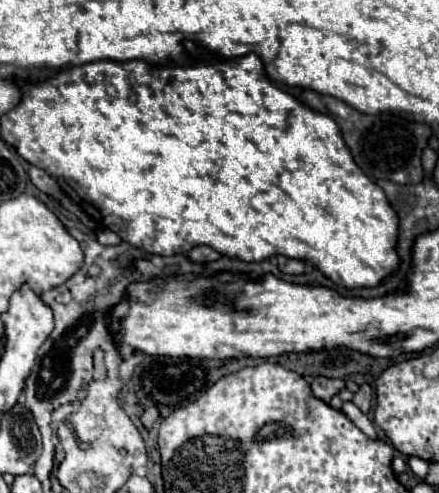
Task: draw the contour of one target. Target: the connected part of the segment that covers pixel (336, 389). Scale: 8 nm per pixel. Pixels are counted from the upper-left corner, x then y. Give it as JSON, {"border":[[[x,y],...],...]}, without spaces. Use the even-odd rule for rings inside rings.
{"border":[[[318,377],[318,379],[314,379],[314,383],[312,383],[314,395],[316,395],[318,399],[326,401],[326,403],[330,403],[330,399],[332,399],[334,395],[338,395],[344,387],[346,387],[346,383],[344,383],[342,379],[328,379],[328,377]]]}

